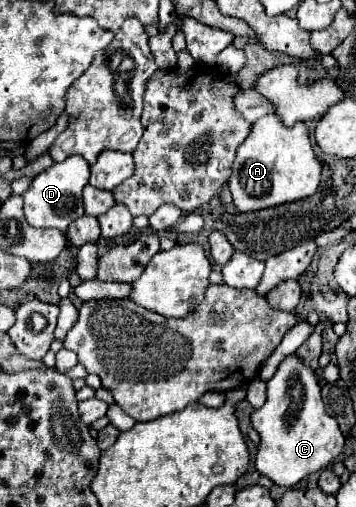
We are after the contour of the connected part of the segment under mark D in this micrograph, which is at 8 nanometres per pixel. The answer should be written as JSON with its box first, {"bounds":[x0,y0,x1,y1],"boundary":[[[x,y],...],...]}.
{"bounds":[22,155,90,233],"boundary":[[[72,155],[62,163],[54,163],[46,171],[34,177],[30,187],[22,193],[24,199],[24,217],[32,227],[58,227],[64,233],[68,225],[84,215],[82,207],[82,187],[88,183],[90,165],[80,155]]]}

